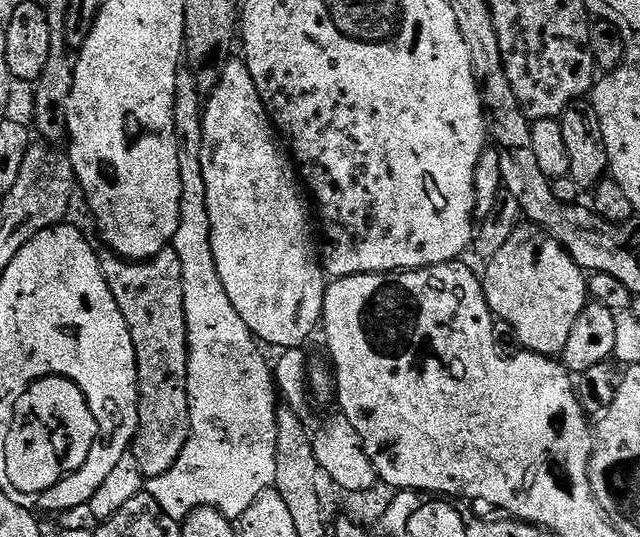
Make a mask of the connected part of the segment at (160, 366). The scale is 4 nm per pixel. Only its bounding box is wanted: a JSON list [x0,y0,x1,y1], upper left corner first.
[99,249,189,480]

